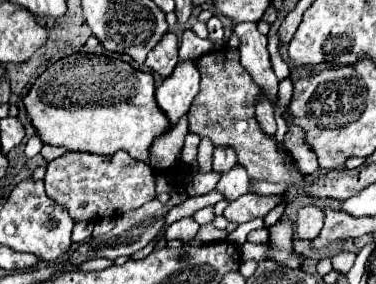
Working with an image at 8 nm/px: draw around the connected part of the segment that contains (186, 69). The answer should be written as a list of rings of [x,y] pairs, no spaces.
[[[185,61],[177,65],[171,77],[167,77],[163,85],[157,89],[157,105],[167,115],[171,127],[175,127],[177,121],[189,111],[199,91],[199,77],[201,75],[195,67],[195,61]]]

